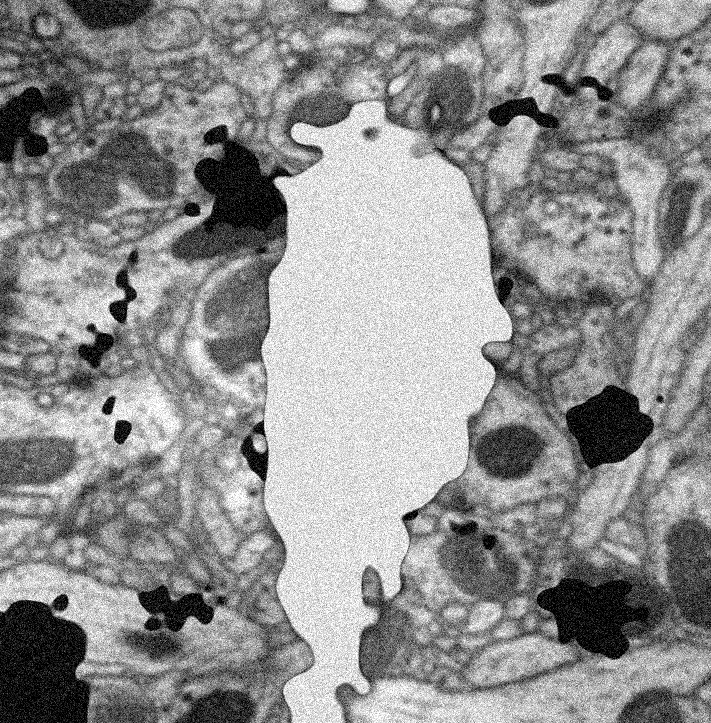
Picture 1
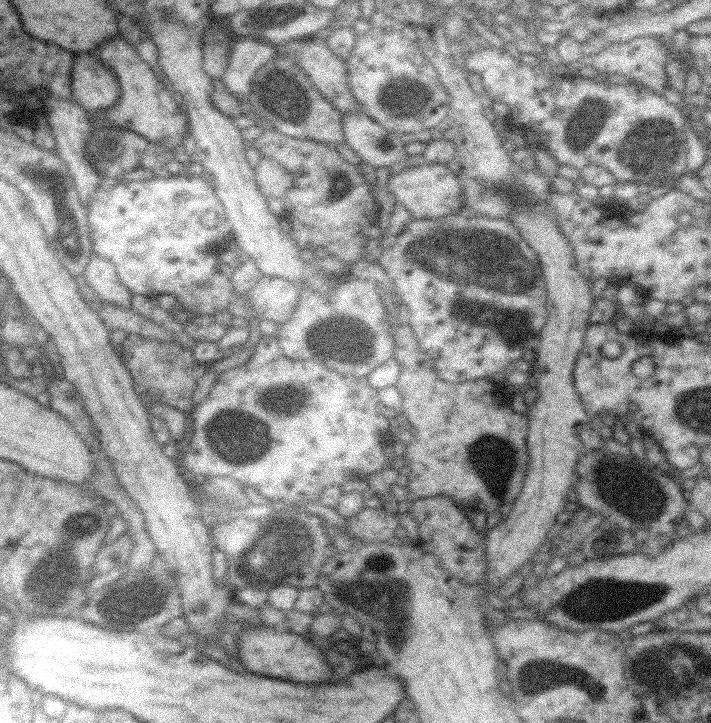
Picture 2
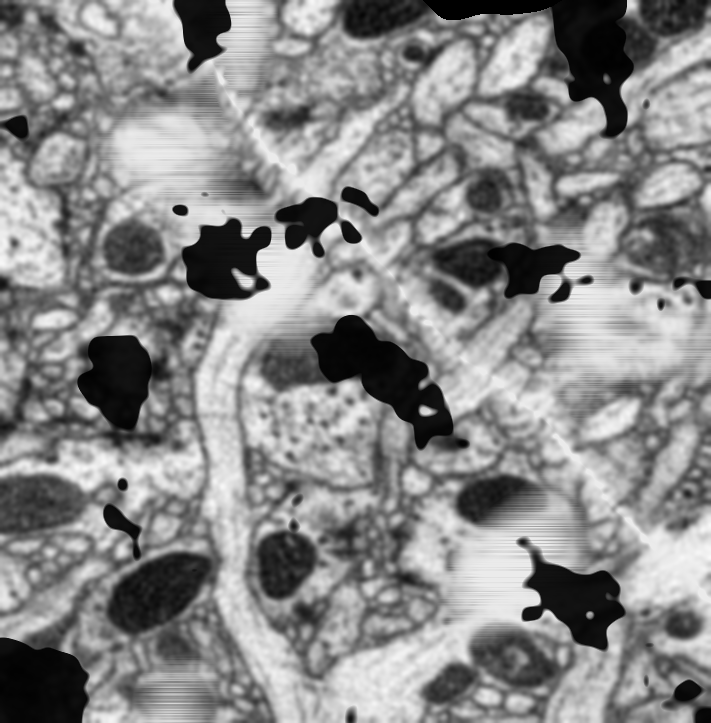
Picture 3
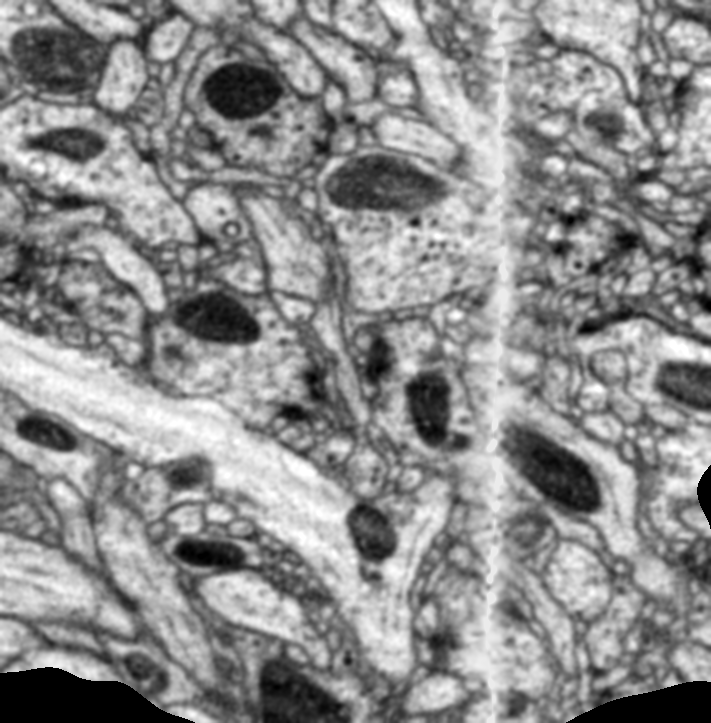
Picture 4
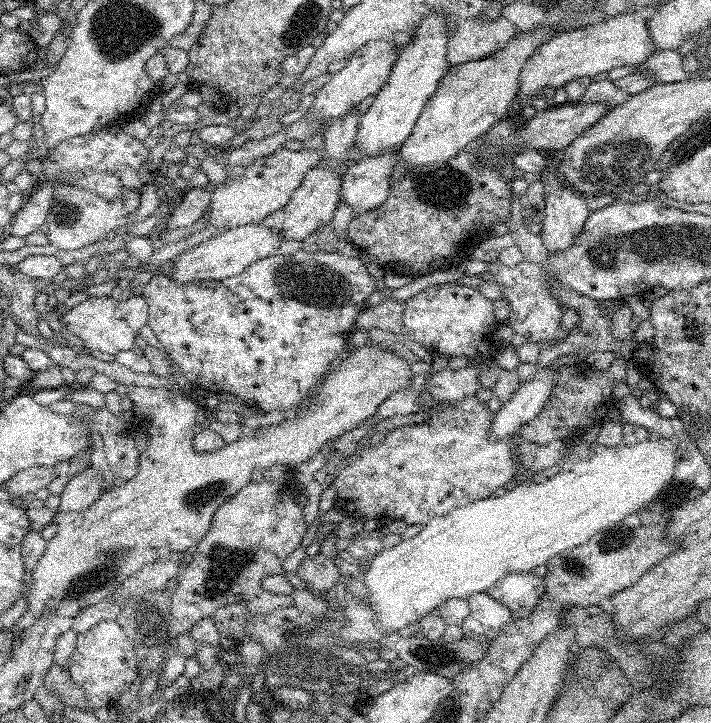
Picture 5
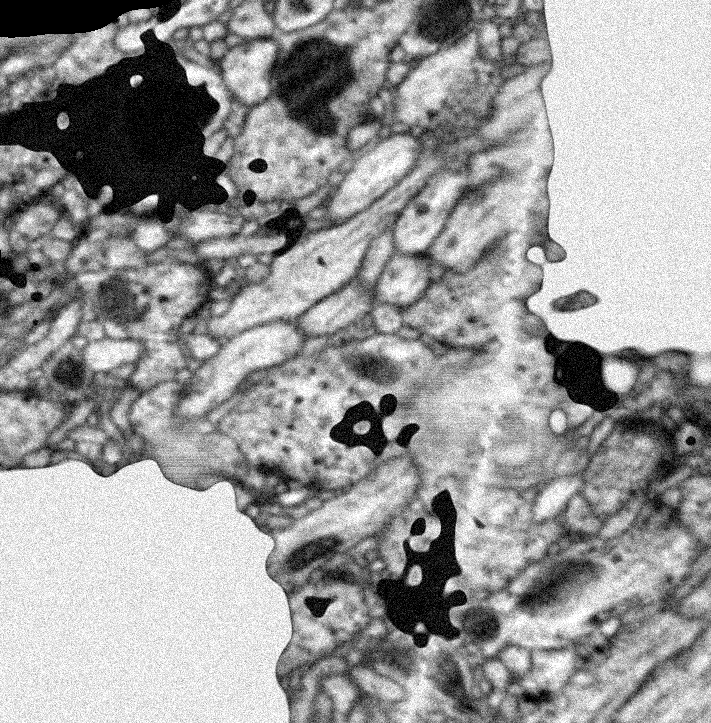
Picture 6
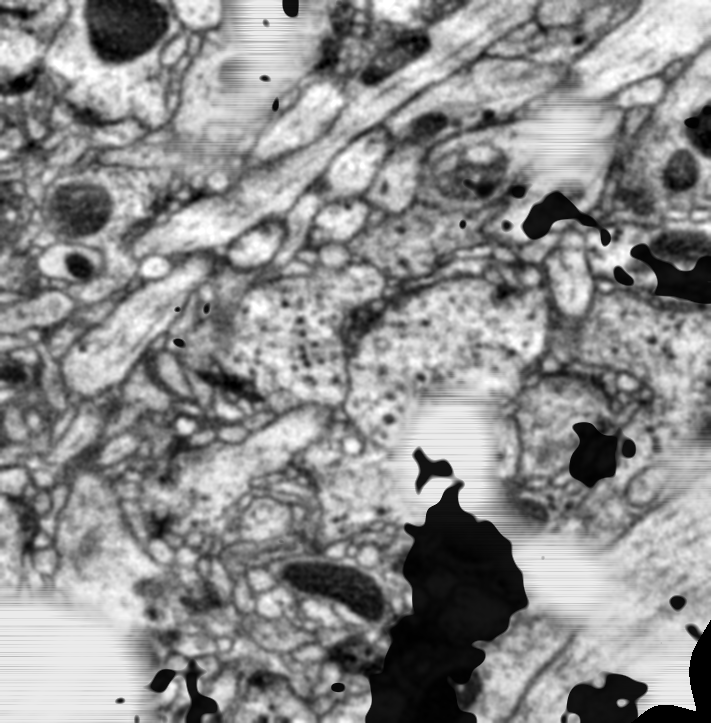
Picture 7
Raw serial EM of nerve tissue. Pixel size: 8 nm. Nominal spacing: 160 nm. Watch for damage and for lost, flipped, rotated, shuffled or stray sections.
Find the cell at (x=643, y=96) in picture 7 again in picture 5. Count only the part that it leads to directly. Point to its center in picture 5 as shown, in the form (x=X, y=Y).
(x=625, y=40)

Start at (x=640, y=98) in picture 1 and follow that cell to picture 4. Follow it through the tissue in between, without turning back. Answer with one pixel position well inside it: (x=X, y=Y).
(x=106, y=24)

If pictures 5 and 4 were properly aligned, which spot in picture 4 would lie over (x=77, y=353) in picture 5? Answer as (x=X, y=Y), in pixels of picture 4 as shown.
(x=602, y=276)

